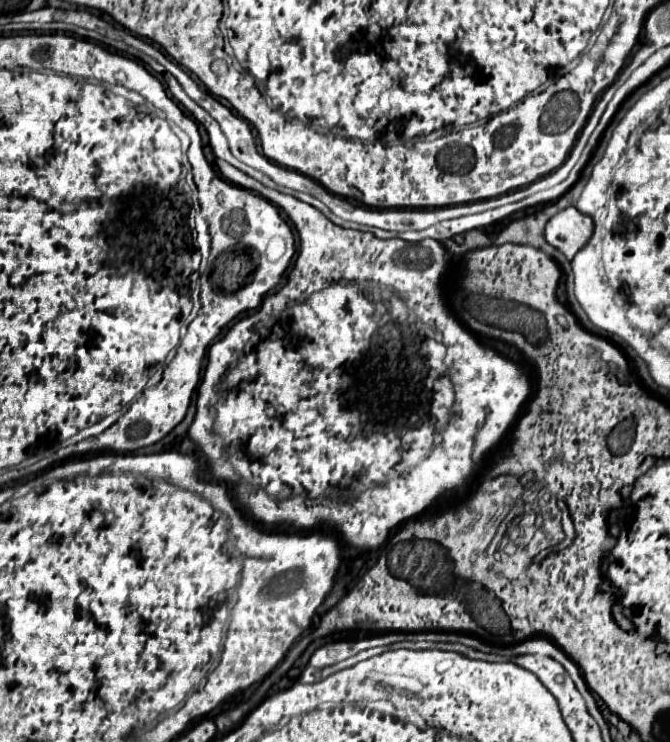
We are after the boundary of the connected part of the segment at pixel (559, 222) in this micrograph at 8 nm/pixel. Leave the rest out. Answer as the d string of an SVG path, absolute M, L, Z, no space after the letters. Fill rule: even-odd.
M569 206L555 214L545 226L545 240L565 254L567 260L573 260L577 250L581 250L593 234L593 220L579 212L575 206Z

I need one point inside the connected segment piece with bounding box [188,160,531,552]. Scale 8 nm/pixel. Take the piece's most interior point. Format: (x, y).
(339, 370)

